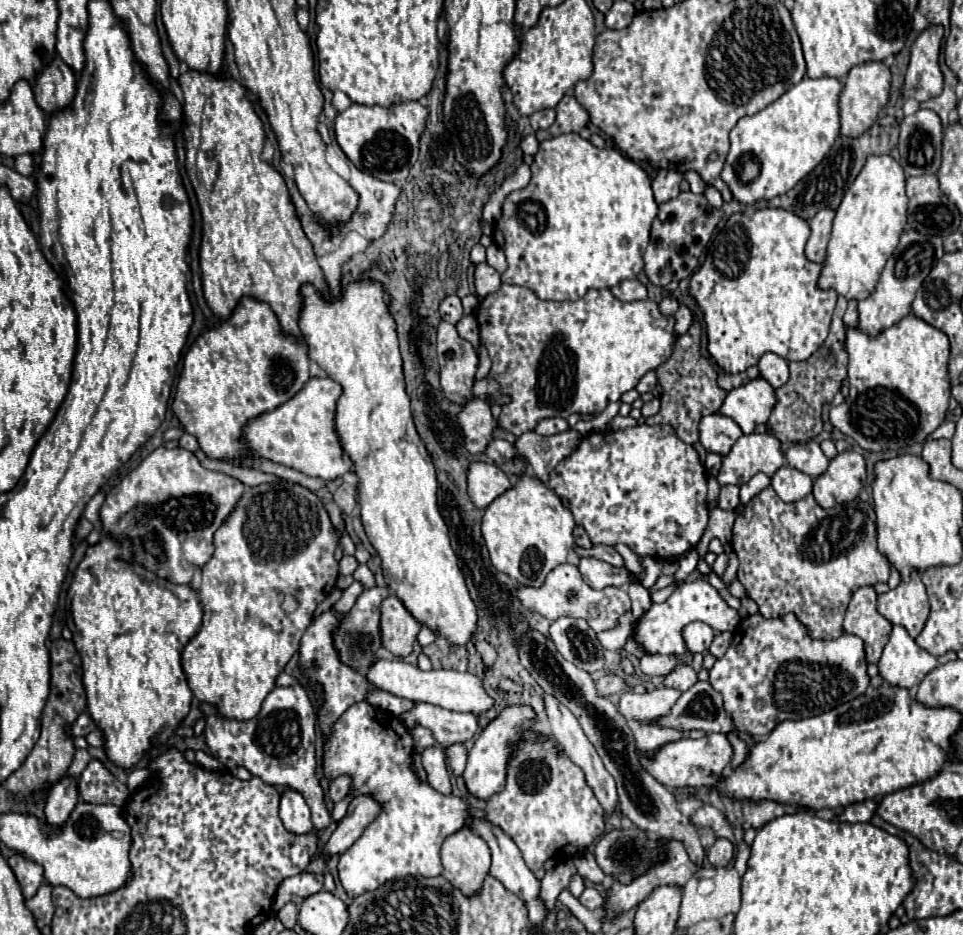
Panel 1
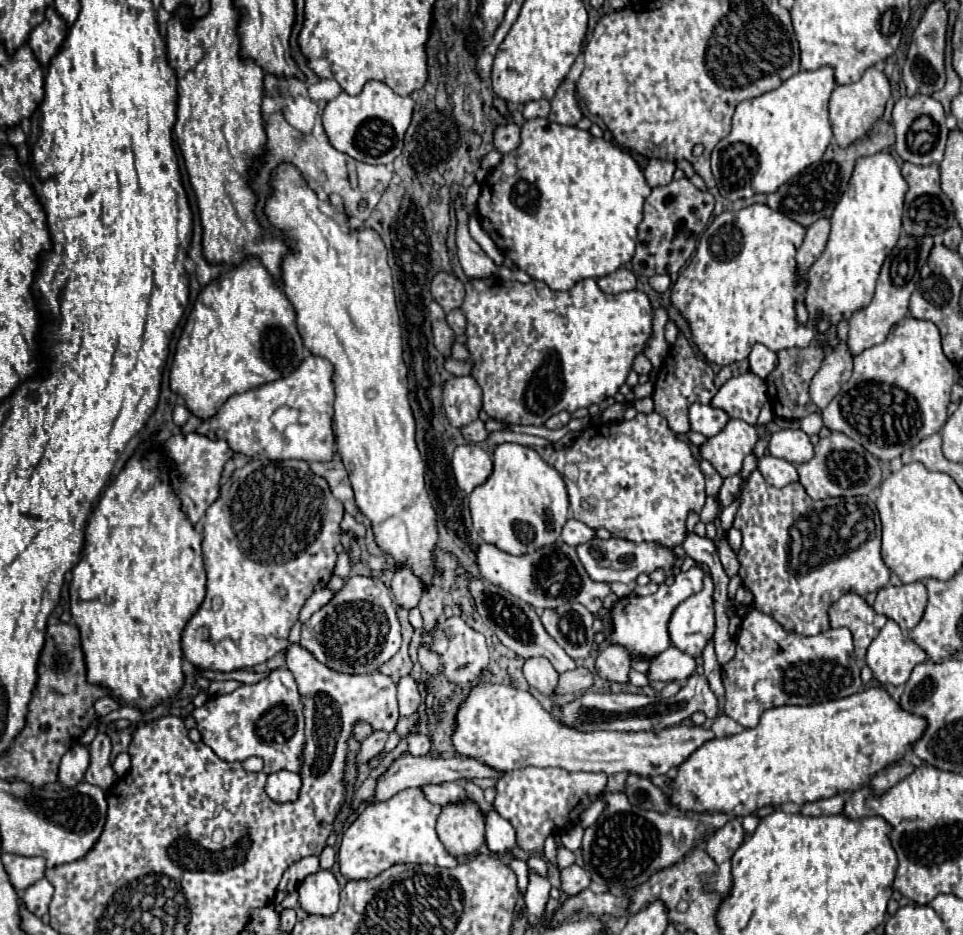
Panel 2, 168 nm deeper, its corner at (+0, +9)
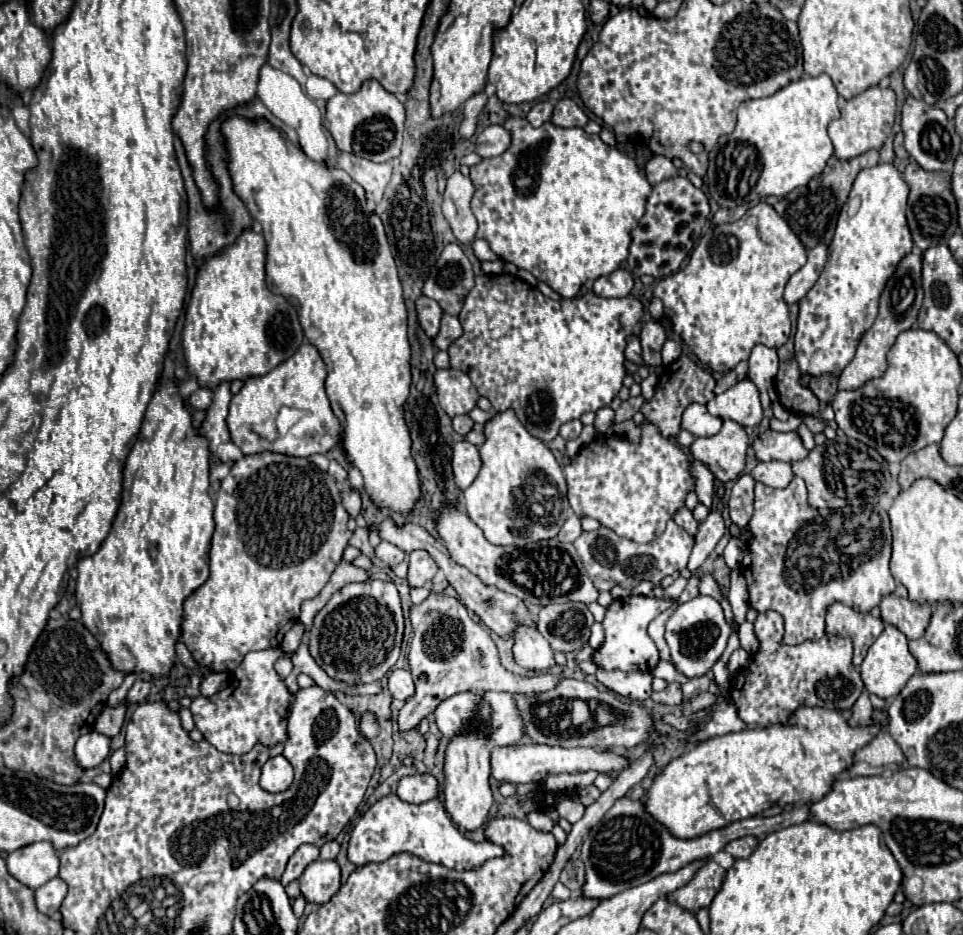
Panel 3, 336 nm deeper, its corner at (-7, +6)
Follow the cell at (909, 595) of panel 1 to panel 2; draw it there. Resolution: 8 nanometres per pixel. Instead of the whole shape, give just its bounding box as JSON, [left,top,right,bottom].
[873,582,927,632]

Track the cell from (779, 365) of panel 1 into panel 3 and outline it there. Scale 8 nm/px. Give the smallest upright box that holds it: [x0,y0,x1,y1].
[748,345,778,405]

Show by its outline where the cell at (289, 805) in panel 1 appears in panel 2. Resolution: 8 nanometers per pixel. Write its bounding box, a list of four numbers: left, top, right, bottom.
[265,770,301,802]

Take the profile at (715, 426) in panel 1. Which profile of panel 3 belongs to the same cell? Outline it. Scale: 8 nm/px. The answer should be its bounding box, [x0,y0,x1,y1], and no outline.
[682,403,722,437]

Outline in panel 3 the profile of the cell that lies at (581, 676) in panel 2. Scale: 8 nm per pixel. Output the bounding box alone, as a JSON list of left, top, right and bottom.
[398,593,564,733]

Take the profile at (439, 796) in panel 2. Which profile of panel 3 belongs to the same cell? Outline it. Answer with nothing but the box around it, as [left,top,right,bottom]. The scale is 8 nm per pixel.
[396,773,440,803]

